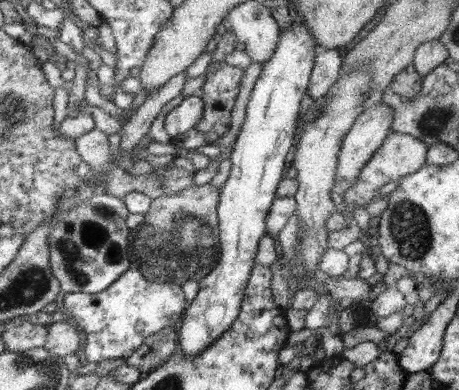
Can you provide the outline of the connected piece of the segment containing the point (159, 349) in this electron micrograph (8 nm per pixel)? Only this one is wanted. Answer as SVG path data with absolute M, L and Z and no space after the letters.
M169 326L149 336L125 360L129 366L139 368L141 372L148 374L165 364L175 352L178 352L178 326Z

